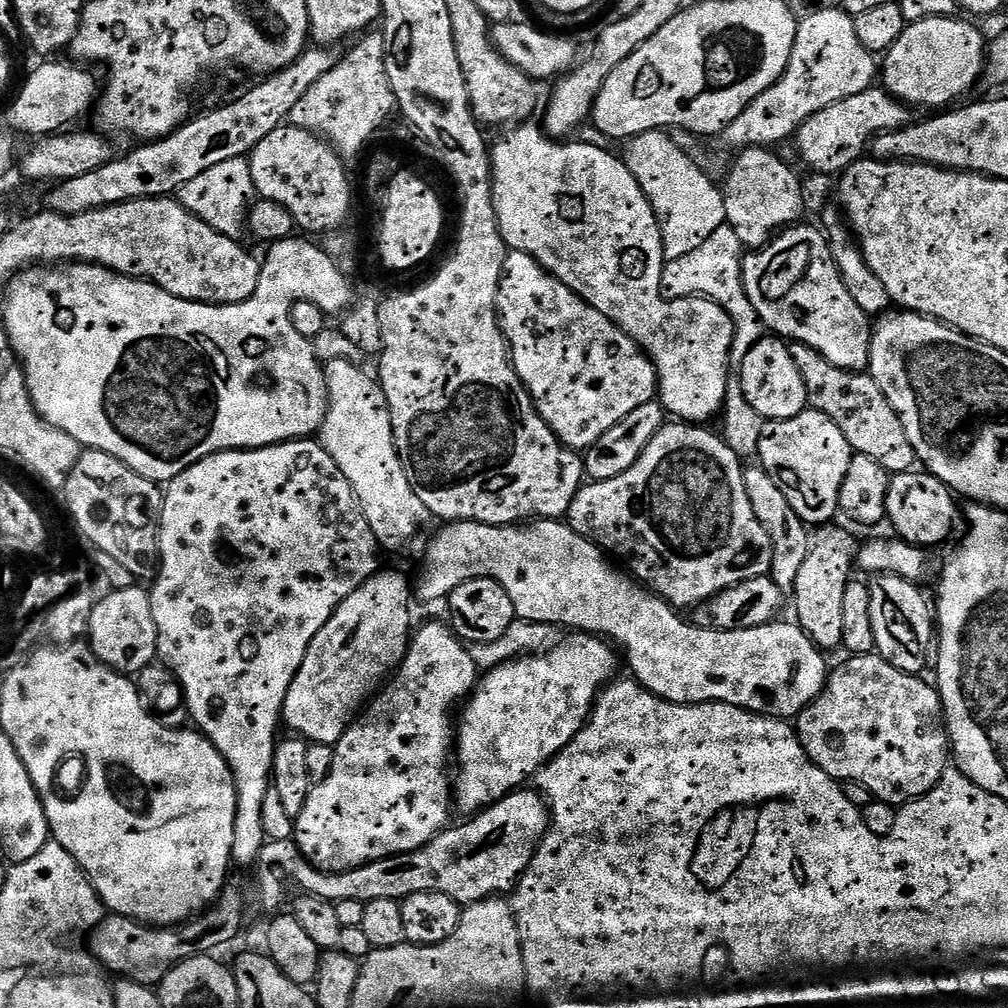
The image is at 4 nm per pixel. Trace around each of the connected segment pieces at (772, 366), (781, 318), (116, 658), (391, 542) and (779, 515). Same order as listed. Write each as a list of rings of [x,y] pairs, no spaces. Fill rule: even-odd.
[[[772,334],[765,335],[749,350],[746,358],[739,361],[738,372],[739,368],[738,379],[742,390],[750,406],[754,406],[765,421],[789,420],[809,407],[806,382],[798,370],[798,362],[792,356],[791,347],[783,339]]]
[[[805,222],[789,226],[773,236],[769,244],[749,251],[744,258],[744,289],[769,333],[789,341],[805,344],[834,366],[848,372],[863,373],[868,368],[872,349],[873,321],[861,310],[858,302],[850,298],[850,290],[840,277],[838,266],[832,257],[828,238],[819,227],[811,228]]]
[[[143,587],[117,588],[109,596],[97,599],[88,620],[87,639],[92,653],[108,668],[121,674],[143,673],[147,664],[157,659],[158,630],[154,626],[152,598]]]
[[[330,362],[324,365],[324,377],[328,383],[328,412],[318,429],[318,442],[338,462],[338,470],[346,474],[350,486],[360,503],[362,514],[366,514],[366,522],[370,522],[370,530],[374,530],[377,545],[388,548],[400,548],[407,540],[416,536],[416,531],[430,520],[426,506],[422,506],[422,498],[414,494],[410,486],[410,478],[406,478],[406,470],[400,461],[400,455],[394,442],[392,419],[388,409],[388,399],[382,390],[379,379],[372,376],[358,364],[350,362]]]
[[[763,466],[755,467],[745,467],[744,481],[746,482],[746,495],[750,498],[750,506],[754,506],[754,514],[758,514],[758,522],[762,522],[762,530],[770,534],[770,542],[774,550],[770,575],[779,588],[792,590],[795,589],[799,571],[806,562],[808,551],[812,548],[814,540],[810,535],[809,525],[805,524],[804,519],[794,510],[794,506],[786,502],[786,494],[782,494],[776,479]]]

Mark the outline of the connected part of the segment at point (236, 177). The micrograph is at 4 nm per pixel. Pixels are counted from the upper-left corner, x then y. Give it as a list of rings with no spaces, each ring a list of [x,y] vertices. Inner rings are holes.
[[[248,156],[229,158],[226,162],[218,162],[218,166],[210,166],[210,170],[186,182],[186,186],[182,186],[178,193],[180,205],[187,212],[202,218],[202,222],[214,226],[218,234],[226,234],[226,238],[231,240],[240,240],[242,234],[248,232],[248,210],[255,196],[256,187],[250,174]]]

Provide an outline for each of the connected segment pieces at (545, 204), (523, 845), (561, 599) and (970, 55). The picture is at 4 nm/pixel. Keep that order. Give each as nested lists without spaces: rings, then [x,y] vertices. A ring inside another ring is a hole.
[[[525,122],[505,131],[508,133],[497,144],[493,143],[490,148],[492,157],[492,201],[494,202],[498,226],[505,244],[508,245],[511,251],[525,252],[533,256],[551,276],[558,278],[566,286],[570,286],[570,290],[574,290],[574,294],[578,294],[590,306],[594,306],[594,310],[598,310],[598,314],[606,314],[606,318],[610,318],[612,324],[617,324],[639,348],[644,350],[652,360],[653,366],[656,367],[658,399],[663,404],[665,413],[669,417],[697,426],[707,425],[709,423],[707,420],[712,420],[715,416],[717,419],[724,411],[724,399],[728,393],[728,381],[730,379],[728,371],[731,368],[733,371],[734,368],[732,343],[736,337],[736,327],[730,318],[730,314],[726,314],[726,310],[722,310],[722,306],[718,306],[714,301],[701,296],[687,296],[681,300],[663,300],[661,298],[660,269],[662,267],[662,257],[658,218],[655,217],[654,210],[651,208],[646,194],[643,193],[641,186],[635,181],[634,176],[627,169],[626,164],[619,155],[611,156],[606,149],[600,148],[599,143],[577,142],[577,144],[568,144],[572,142],[557,142],[544,131],[543,127],[536,125],[535,128],[534,125],[535,123]]]
[[[517,790],[504,796],[496,804],[483,809],[465,824],[449,826],[438,833],[426,846],[401,856],[387,856],[381,860],[372,860],[357,868],[347,868],[345,872],[324,872],[316,868],[302,855],[295,839],[274,840],[264,845],[262,854],[254,865],[256,872],[256,888],[260,891],[260,904],[264,908],[276,908],[288,896],[288,887],[293,884],[296,892],[306,896],[316,896],[335,905],[338,902],[362,902],[369,904],[378,898],[390,898],[402,901],[410,894],[423,892],[437,892],[454,898],[461,906],[474,902],[488,900],[491,896],[503,897],[515,889],[521,874],[528,869],[534,854],[538,850],[540,841],[547,834],[550,827],[550,809],[539,791]]]
[[[533,519],[531,522],[521,522],[518,524],[479,524],[478,522],[466,522],[458,520],[448,522],[443,525],[444,528],[432,540],[432,545],[428,548],[428,565],[424,568],[424,577],[420,581],[415,581],[414,596],[426,603],[432,604],[435,600],[440,602],[447,601],[448,595],[454,590],[458,590],[458,586],[462,586],[462,582],[470,582],[478,578],[486,578],[491,576],[493,580],[497,580],[506,590],[506,594],[510,594],[510,602],[514,602],[514,610],[516,611],[517,621],[526,624],[546,624],[549,626],[557,626],[561,624],[564,628],[572,628],[568,630],[579,630],[584,634],[591,634],[603,638],[605,641],[614,642],[615,647],[619,649],[628,659],[628,664],[632,667],[631,675],[644,687],[647,692],[652,692],[655,696],[661,696],[663,700],[669,700],[672,704],[733,704],[739,708],[745,708],[748,712],[758,712],[761,716],[775,716],[777,718],[795,718],[807,704],[814,702],[818,698],[818,694],[823,690],[824,684],[828,681],[830,675],[830,664],[824,661],[825,653],[813,644],[809,638],[795,623],[780,624],[781,622],[773,622],[771,624],[763,624],[757,628],[750,630],[734,630],[733,632],[715,632],[713,628],[699,628],[697,624],[684,620],[683,615],[678,614],[677,609],[673,608],[666,600],[660,599],[655,592],[644,587],[639,580],[633,578],[627,571],[615,568],[615,563],[608,564],[609,557],[605,555],[601,549],[597,548],[591,540],[584,536],[579,536],[573,528],[567,523],[561,522],[559,519],[542,520]]]
[[[950,16],[926,18],[922,22],[905,27],[902,38],[894,42],[894,46],[882,60],[882,84],[888,89],[888,93],[917,109],[920,107],[944,110],[955,105],[959,96],[966,95],[975,86],[976,80],[978,84],[986,67],[986,39],[984,40],[983,34],[974,25],[960,19]]]

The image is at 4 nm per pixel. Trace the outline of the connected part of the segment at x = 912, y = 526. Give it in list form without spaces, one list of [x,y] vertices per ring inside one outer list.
[[[927,470],[895,473],[888,481],[886,520],[892,523],[897,537],[907,544],[940,544],[956,524],[957,497],[952,489]]]

